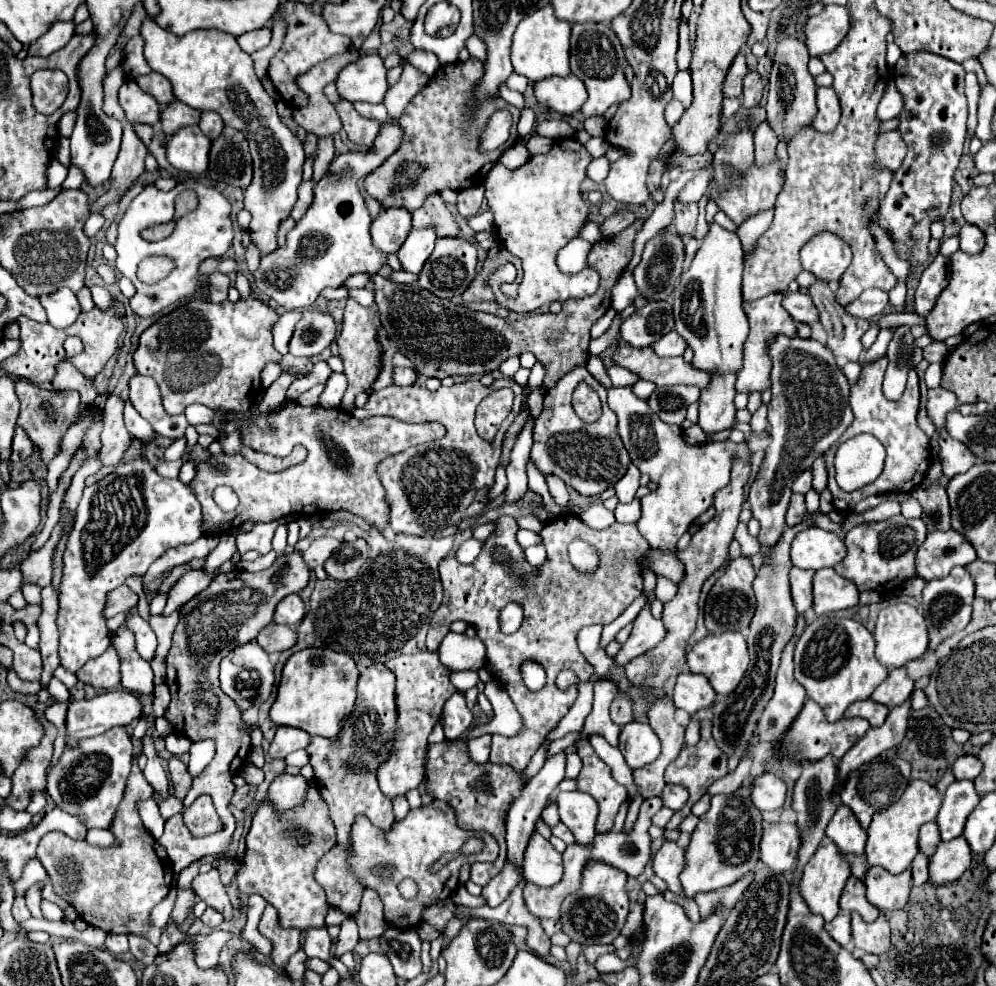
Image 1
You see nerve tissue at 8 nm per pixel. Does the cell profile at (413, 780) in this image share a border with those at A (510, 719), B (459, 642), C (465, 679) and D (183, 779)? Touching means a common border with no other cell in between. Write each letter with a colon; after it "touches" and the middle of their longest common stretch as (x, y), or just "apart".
A: apart
B: touches (443, 663)
C: touches (451, 682)
D: apart

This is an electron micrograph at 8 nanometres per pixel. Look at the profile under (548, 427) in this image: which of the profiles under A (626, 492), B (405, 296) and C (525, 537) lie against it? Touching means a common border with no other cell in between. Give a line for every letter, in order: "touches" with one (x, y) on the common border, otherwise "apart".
A: touches (623, 475)
B: touches (563, 376)
C: apart

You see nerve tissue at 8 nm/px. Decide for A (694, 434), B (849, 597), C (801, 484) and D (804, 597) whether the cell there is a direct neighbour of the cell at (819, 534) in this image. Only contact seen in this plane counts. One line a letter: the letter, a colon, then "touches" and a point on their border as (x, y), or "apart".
A: apart
B: touches (824, 568)
C: apart
D: touches (804, 568)

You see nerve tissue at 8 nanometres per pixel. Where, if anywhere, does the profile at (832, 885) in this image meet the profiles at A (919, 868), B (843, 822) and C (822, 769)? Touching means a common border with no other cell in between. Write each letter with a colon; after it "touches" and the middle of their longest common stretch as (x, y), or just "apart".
A: apart
B: touches (837, 848)
C: touches (805, 865)

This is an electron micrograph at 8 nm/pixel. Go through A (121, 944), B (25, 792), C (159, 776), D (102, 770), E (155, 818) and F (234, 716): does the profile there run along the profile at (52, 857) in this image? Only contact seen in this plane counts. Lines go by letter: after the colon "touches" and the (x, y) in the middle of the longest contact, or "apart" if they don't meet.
A: touches (117, 933)
B: apart
C: touches (147, 780)
D: touches (123, 792)
E: touches (141, 818)
F: touches (167, 856)

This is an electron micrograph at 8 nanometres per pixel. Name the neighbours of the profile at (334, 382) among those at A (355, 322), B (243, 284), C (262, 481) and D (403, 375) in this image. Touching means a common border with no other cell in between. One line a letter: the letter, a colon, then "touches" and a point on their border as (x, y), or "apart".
A: touches (345, 389)
B: apart
C: touches (328, 408)
D: apart

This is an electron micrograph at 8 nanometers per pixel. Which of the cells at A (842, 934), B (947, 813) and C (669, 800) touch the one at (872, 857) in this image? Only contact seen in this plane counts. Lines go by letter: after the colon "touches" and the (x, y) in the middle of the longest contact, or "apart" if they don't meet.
A: apart
B: touches (939, 807)
C: apart

